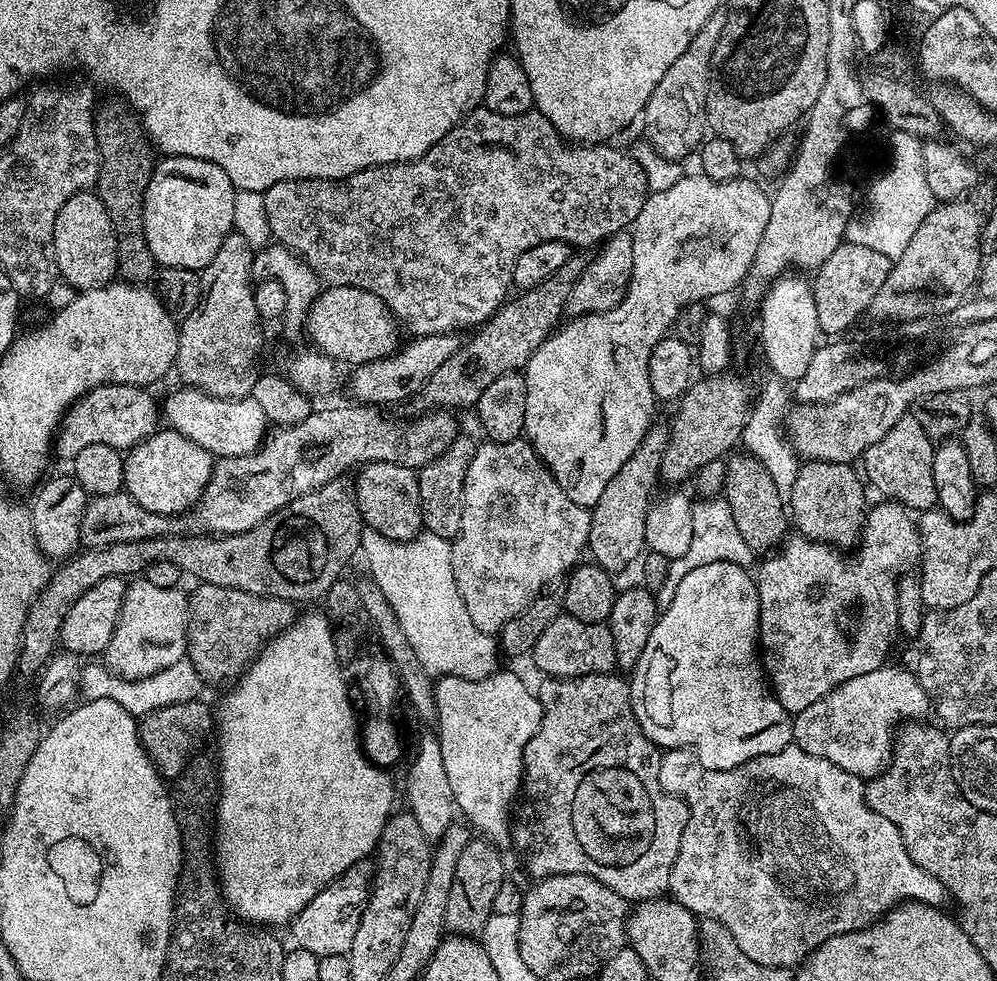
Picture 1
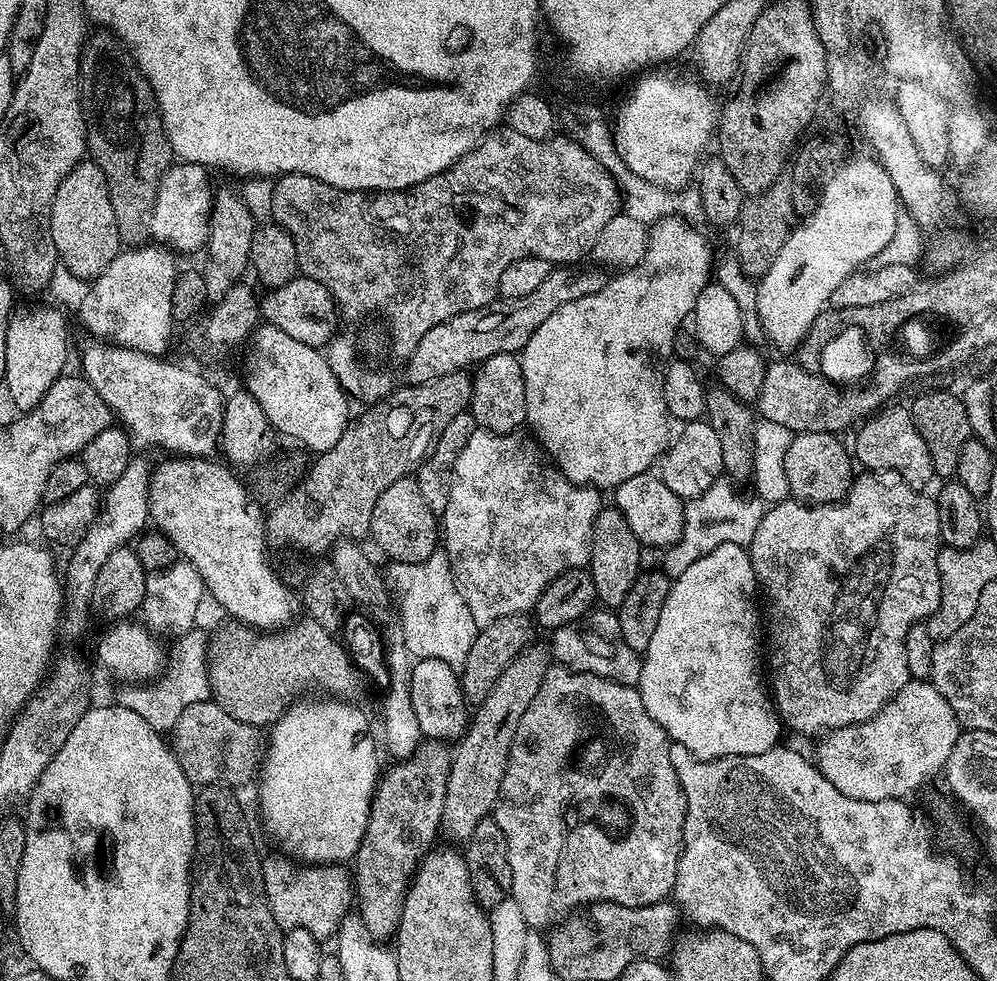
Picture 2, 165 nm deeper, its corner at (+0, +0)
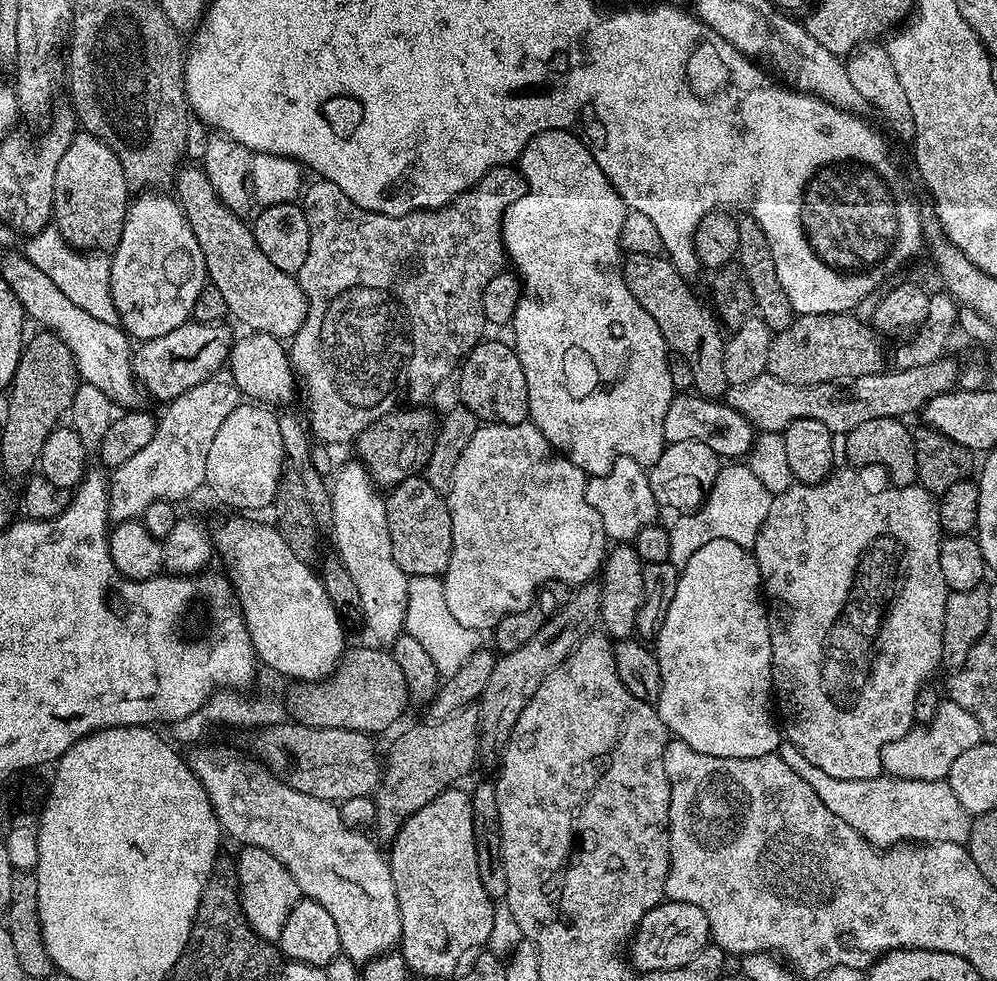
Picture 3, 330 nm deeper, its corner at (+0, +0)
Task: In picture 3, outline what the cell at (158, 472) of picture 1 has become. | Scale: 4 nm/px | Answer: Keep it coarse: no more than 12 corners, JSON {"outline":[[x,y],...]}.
{"outline":[[232,514],[214,548],[256,659],[326,680],[345,621],[278,528]]}

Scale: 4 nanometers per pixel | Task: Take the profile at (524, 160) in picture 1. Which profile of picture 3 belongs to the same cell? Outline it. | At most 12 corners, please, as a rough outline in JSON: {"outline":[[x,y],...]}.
{"outline":[[490,170],[387,216],[303,189],[290,340],[324,446],[420,406],[505,271]]}

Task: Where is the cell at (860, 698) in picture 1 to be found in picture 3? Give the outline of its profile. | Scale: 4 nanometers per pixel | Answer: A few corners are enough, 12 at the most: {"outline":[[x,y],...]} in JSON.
{"outline":[[945,699],[929,724],[884,748],[897,780],[943,780],[981,742],[978,718]]}

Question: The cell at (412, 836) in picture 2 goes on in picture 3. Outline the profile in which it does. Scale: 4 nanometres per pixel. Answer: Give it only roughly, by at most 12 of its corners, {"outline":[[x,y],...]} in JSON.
{"outline":[[480,713],[413,723],[386,752],[377,837],[466,775]]}

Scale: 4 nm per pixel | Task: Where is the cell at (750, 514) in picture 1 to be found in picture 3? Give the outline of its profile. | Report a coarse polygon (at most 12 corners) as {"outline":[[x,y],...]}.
{"outline":[[627,253],[622,275],[693,389],[730,387],[713,309],[663,255]]}

